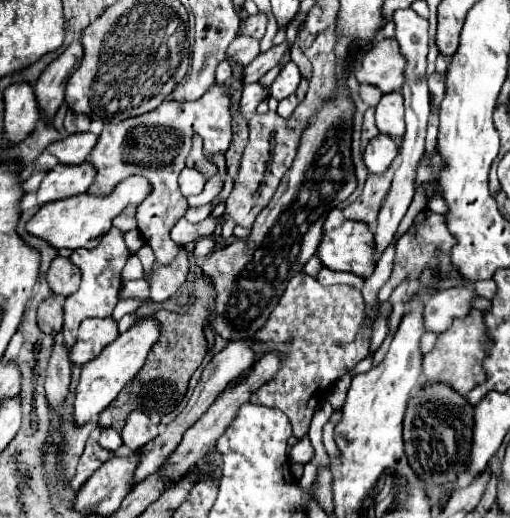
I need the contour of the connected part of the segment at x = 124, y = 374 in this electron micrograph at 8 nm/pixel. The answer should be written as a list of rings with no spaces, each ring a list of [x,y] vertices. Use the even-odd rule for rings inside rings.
[[[152,318],[142,320],[134,324],[128,332],[120,334],[112,344],[108,344],[102,354],[84,364],[80,372],[80,380],[74,392],[74,422],[76,426],[84,426],[88,422],[96,422],[98,414],[118,396],[118,392],[136,376],[136,372],[142,368],[152,344],[160,336],[160,324]]]

